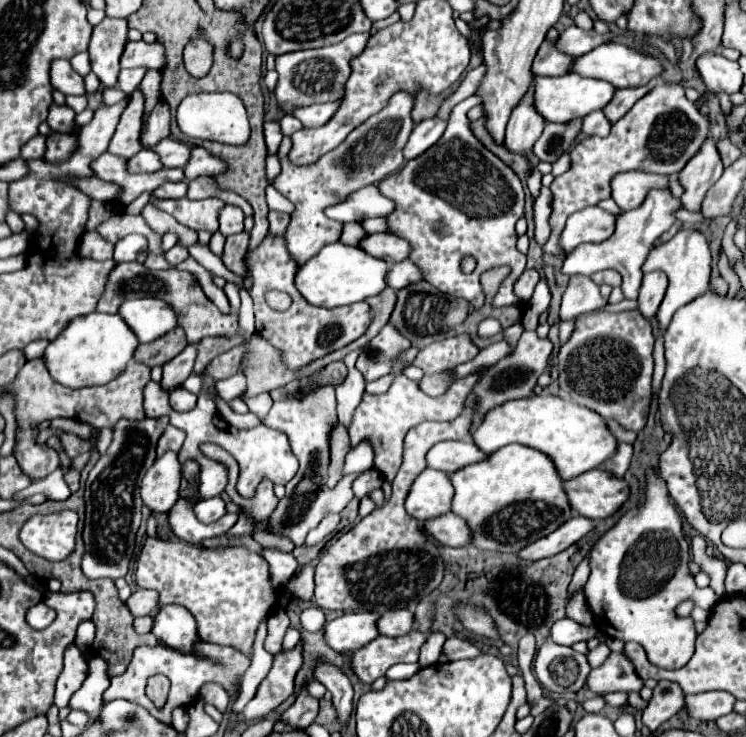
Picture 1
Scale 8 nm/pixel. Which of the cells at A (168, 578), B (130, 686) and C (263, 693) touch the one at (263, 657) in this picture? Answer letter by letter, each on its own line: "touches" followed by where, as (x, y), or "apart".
A: touches (251, 647)
B: touches (248, 667)
C: touches (259, 683)

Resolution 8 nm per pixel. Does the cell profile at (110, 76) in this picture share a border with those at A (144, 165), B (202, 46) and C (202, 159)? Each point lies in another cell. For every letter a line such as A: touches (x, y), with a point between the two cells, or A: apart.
A: apart
B: apart
C: apart

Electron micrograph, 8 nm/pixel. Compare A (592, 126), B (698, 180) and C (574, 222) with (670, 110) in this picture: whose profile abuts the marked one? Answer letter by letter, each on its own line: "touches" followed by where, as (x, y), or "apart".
A: touches (602, 136)
B: touches (693, 155)
C: touches (565, 225)

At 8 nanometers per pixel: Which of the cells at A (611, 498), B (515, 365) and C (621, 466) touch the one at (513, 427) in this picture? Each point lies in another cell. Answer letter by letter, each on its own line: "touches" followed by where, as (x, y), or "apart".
A: touches (581, 473)
B: touches (503, 403)
C: touches (610, 456)

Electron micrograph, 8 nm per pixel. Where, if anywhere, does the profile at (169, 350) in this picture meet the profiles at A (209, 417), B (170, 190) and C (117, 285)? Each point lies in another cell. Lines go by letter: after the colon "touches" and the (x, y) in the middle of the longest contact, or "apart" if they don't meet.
A: apart
B: apart
C: touches (184, 334)

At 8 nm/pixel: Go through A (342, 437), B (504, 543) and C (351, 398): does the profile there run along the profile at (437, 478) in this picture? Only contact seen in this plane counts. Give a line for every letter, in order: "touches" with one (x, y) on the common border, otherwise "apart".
A: apart
B: touches (453, 491)
C: apart

